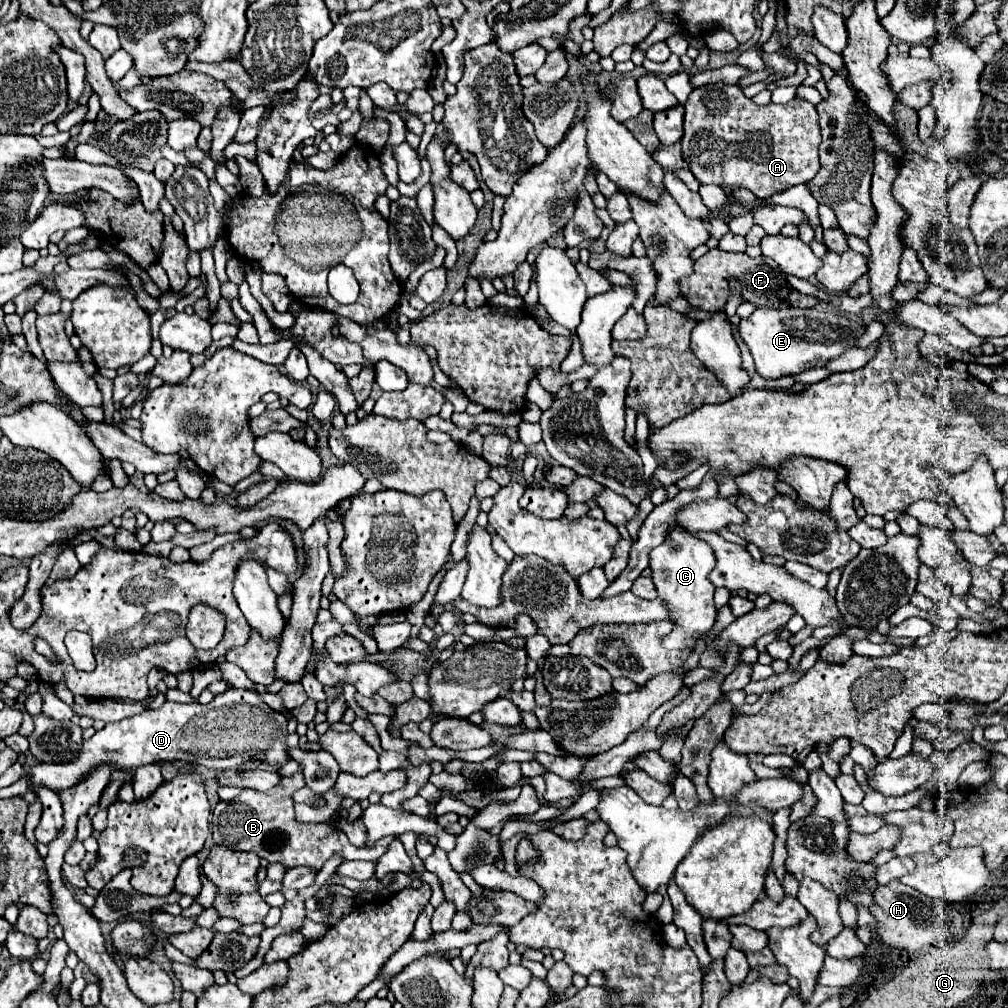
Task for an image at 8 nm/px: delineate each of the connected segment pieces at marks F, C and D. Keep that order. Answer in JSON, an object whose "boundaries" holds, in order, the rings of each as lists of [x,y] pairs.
{"boundaries":[[[[709,249],[701,259],[695,261],[693,275],[689,275],[689,277],[685,277],[685,281],[681,281],[681,293],[685,293],[685,299],[693,307],[699,307],[707,313],[723,311],[729,301],[731,291],[739,291],[743,303],[777,309],[777,307],[787,305],[791,285],[789,285],[785,273],[781,271],[781,267],[773,259],[769,259],[765,255],[749,257],[747,253],[727,253],[721,249]]],[[[677,525],[665,541],[651,551],[651,569],[653,569],[653,583],[659,591],[659,599],[667,603],[675,631],[663,639],[667,649],[695,649],[695,639],[709,631],[715,623],[717,611],[713,605],[713,583],[709,581],[709,573],[715,569],[717,559],[713,549],[699,537],[687,533],[681,525]]],[[[229,687],[225,693],[215,695],[207,705],[171,703],[165,701],[159,709],[145,709],[139,715],[125,717],[115,723],[107,723],[91,739],[85,741],[81,755],[69,765],[35,765],[27,771],[33,785],[45,785],[53,791],[67,789],[83,779],[91,769],[103,763],[111,763],[119,769],[137,769],[141,765],[157,761],[189,761],[207,769],[231,771],[241,769],[249,761],[259,761],[271,771],[281,769],[289,759],[285,745],[287,731],[283,729],[283,713],[265,705],[255,689]]]]}

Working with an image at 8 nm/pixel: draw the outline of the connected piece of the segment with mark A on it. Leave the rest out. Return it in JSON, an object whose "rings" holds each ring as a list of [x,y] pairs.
{"rings":[[[703,85],[697,87],[685,103],[685,133],[681,137],[681,151],[689,171],[701,185],[717,187],[743,187],[749,189],[757,199],[767,199],[793,185],[811,181],[819,171],[819,149],[821,131],[817,123],[815,107],[805,99],[791,99],[785,105],[769,103],[757,105],[743,95],[737,85]]]}

